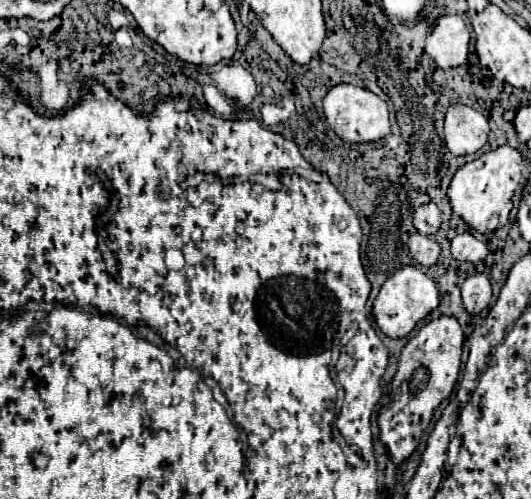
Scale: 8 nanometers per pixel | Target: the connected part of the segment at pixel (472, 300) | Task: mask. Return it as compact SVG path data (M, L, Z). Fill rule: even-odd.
M475 274L461 286L463 306L469 314L479 314L491 302L491 282L485 274Z

